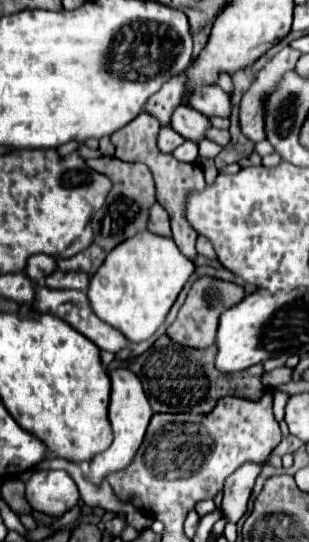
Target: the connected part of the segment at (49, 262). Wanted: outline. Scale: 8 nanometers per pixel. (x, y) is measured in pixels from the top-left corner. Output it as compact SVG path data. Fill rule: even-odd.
M34 254L28 258L24 274L32 280L32 282L42 282L48 274L52 274L56 268L56 260L48 254Z

